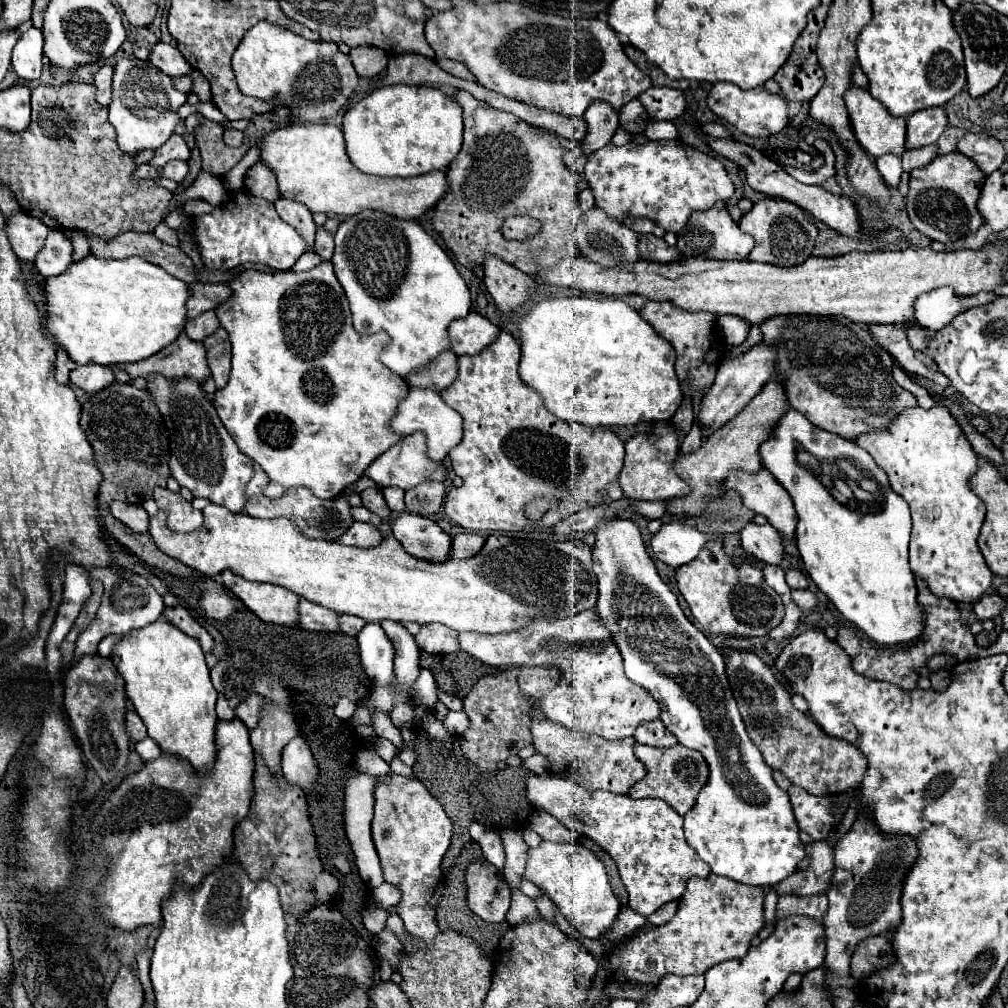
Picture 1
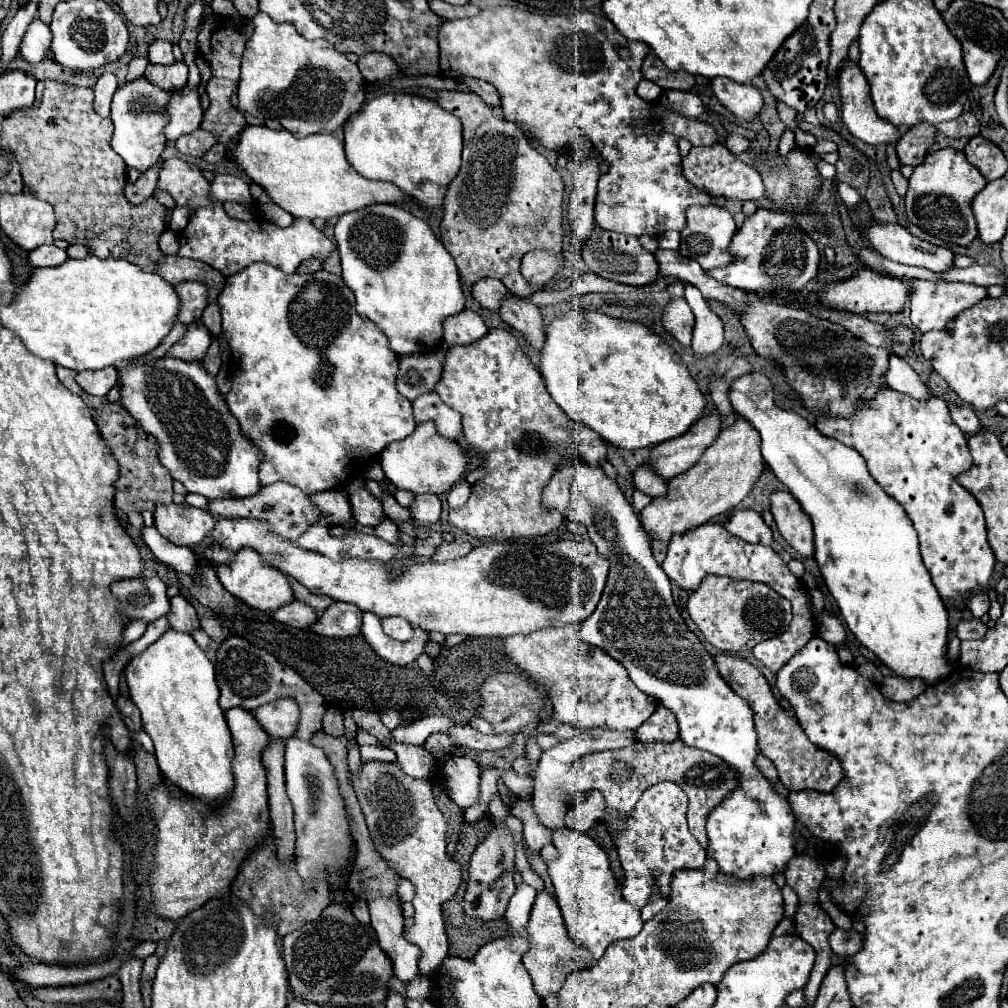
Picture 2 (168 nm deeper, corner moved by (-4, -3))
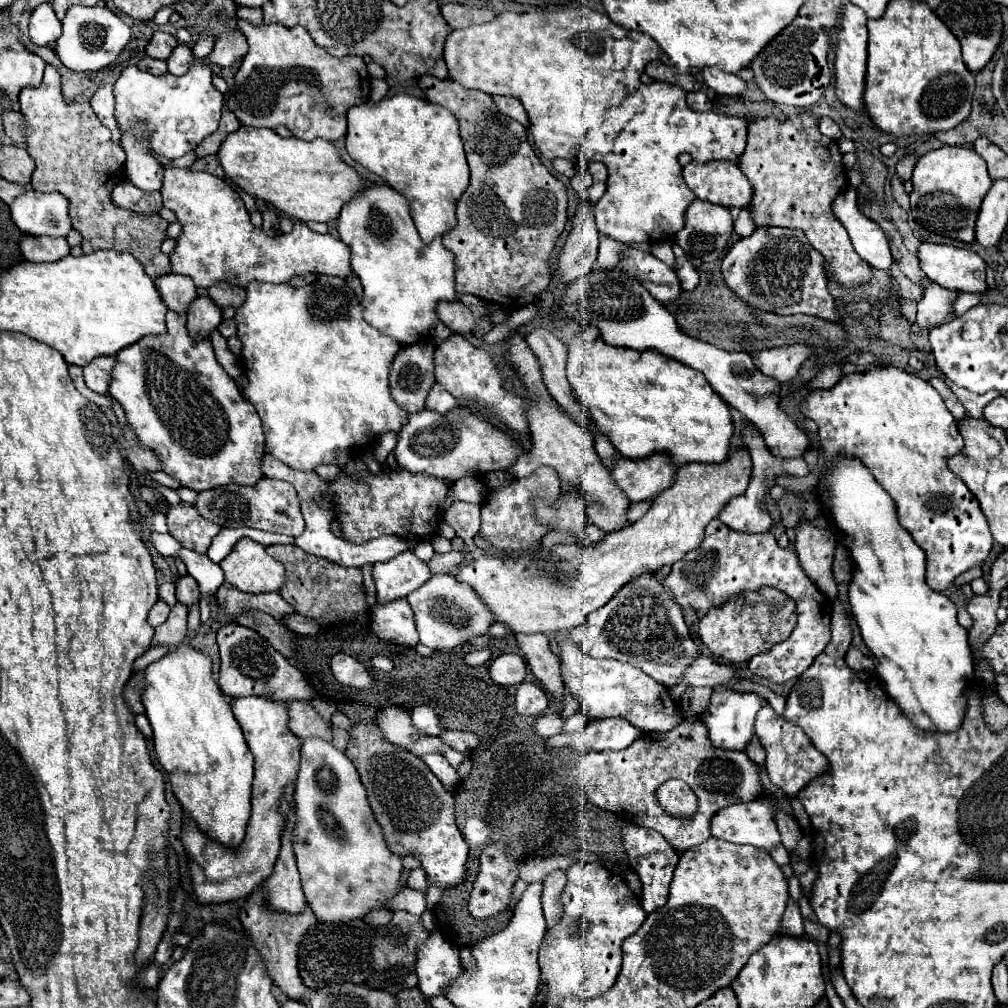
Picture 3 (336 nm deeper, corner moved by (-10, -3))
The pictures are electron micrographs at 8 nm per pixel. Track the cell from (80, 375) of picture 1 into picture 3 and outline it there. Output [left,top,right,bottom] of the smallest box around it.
[84,357,116,395]

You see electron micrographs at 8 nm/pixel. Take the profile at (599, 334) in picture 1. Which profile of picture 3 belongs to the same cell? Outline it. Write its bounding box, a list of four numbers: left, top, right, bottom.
[566,325,732,465]

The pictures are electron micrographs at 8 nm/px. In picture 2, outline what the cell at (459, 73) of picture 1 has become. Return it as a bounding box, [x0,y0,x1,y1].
[464,79,500,107]

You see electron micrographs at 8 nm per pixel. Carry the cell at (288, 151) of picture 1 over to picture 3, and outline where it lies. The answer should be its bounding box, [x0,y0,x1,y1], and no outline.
[220,125,370,221]

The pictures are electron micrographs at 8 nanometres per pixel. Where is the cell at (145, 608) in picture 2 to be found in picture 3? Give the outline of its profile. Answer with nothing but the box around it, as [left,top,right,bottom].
[158,581,176,607]

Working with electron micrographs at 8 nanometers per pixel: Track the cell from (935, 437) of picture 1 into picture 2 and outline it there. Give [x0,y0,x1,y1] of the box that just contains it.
[816,387,996,597]

